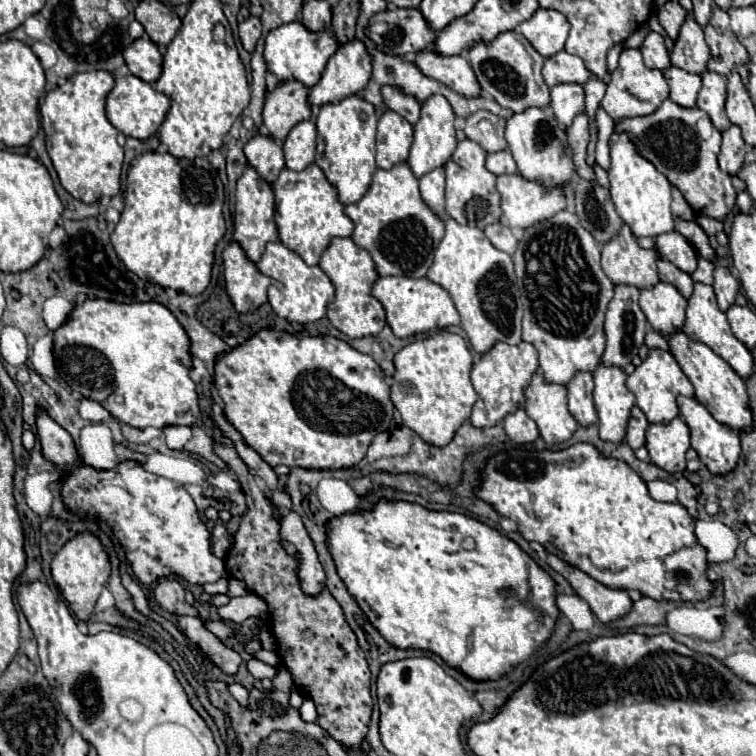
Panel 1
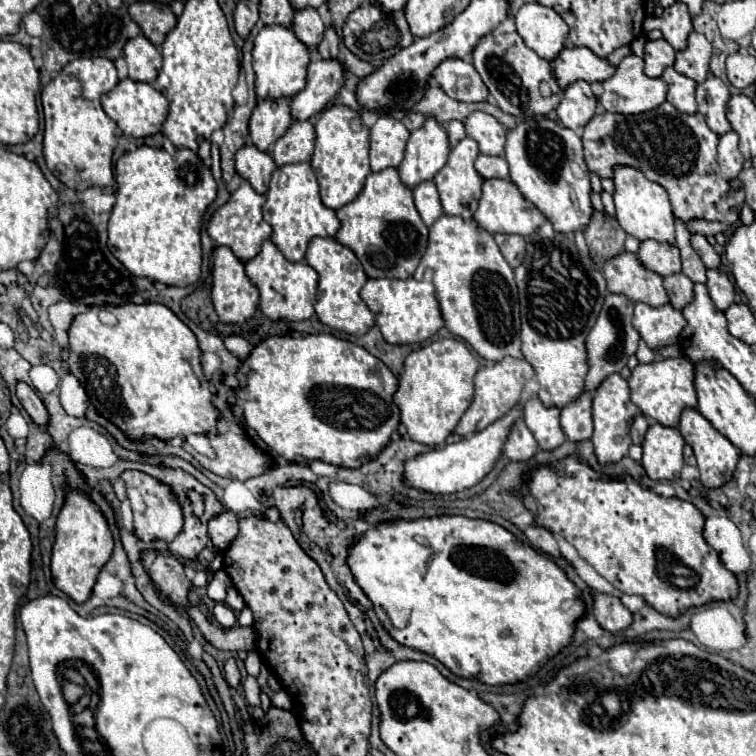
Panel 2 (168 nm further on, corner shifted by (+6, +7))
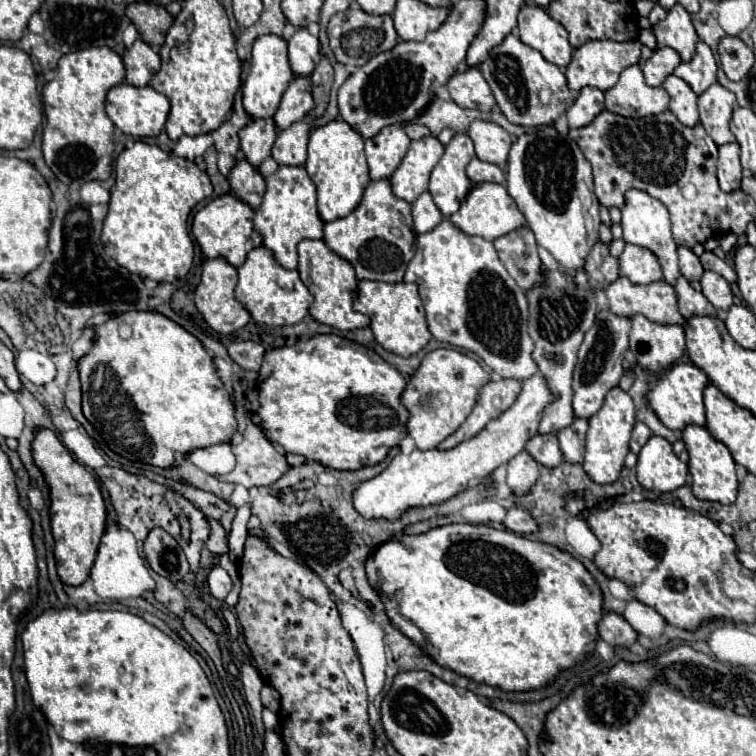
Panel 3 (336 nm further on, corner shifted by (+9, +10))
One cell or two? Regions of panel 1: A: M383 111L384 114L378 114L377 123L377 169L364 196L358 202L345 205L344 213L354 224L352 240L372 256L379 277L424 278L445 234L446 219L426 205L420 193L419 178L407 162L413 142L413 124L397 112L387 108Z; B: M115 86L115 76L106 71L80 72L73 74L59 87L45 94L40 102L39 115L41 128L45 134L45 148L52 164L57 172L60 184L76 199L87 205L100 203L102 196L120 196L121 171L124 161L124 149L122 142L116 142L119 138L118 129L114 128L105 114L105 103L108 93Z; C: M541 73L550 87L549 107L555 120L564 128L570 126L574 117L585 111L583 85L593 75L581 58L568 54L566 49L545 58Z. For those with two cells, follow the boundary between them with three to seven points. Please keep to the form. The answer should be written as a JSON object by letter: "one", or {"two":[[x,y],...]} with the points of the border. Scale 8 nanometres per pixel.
{"A":{"two":[[406,161],[400,161],[388,169],[377,168]]},"B":"one","C":{"two":[[582,85],[574,82],[561,82],[550,87]]}}

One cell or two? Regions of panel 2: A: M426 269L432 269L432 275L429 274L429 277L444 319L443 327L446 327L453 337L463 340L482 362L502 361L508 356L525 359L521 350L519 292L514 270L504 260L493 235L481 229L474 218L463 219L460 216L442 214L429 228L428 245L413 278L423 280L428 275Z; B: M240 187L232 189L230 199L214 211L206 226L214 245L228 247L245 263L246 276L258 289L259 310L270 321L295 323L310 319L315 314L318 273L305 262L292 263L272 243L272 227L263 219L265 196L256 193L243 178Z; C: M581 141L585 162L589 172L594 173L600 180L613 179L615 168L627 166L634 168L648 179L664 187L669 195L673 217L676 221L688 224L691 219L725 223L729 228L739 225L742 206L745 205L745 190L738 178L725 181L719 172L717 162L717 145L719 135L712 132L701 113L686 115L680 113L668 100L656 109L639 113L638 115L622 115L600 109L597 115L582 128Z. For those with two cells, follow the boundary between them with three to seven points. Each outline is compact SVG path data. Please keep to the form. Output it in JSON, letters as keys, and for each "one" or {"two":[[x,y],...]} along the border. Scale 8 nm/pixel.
{"A":"one","B":{"two":[[270,240],[267,239],[261,245],[260,250],[245,263]]},"C":"one"}

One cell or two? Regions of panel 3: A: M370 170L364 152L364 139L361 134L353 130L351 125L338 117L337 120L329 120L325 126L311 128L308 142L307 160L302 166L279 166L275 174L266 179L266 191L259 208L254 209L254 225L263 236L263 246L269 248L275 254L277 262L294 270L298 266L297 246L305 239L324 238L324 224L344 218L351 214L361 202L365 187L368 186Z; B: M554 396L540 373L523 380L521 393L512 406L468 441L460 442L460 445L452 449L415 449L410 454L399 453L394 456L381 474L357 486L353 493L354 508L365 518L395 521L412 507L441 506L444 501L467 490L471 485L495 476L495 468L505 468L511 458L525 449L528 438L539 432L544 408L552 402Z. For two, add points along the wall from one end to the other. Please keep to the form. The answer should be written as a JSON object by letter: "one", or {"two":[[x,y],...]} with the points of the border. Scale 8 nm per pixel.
{"A":{"two":[[304,165],[303,167],[315,186],[318,215],[325,222]]},"B":"one"}

